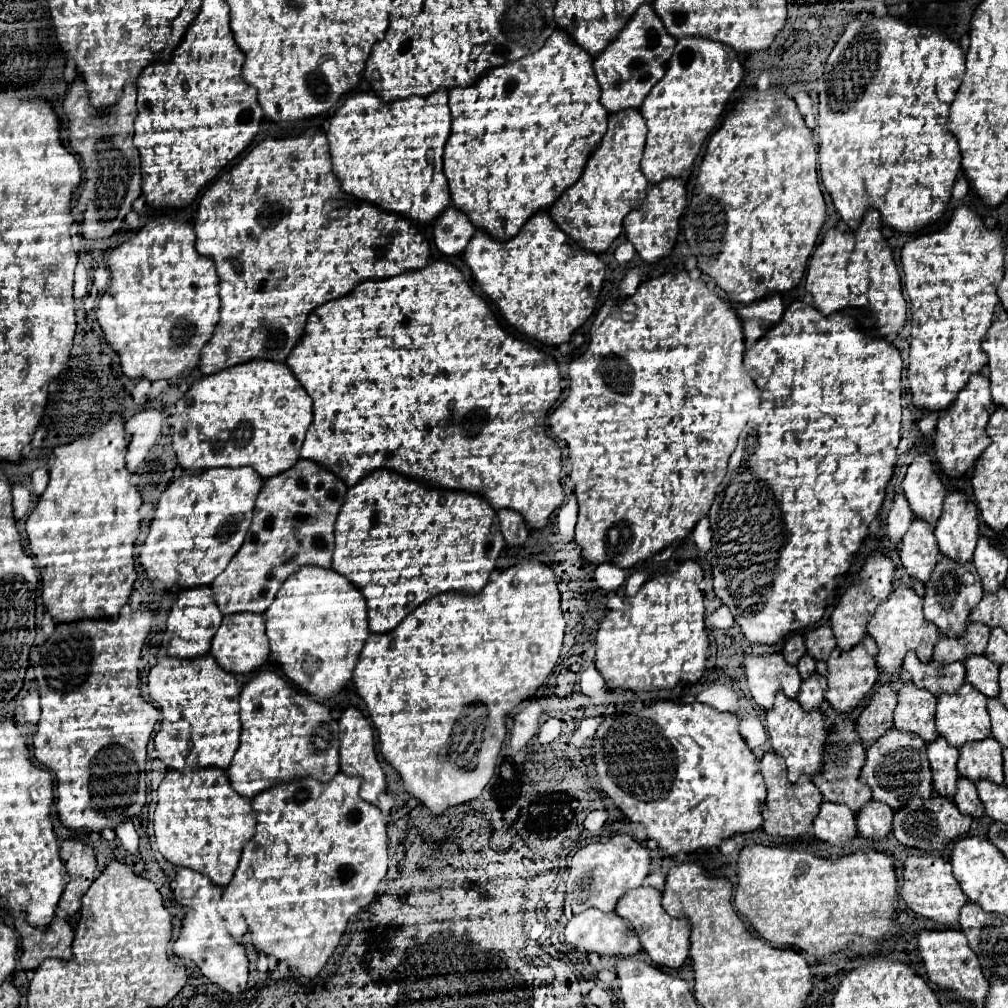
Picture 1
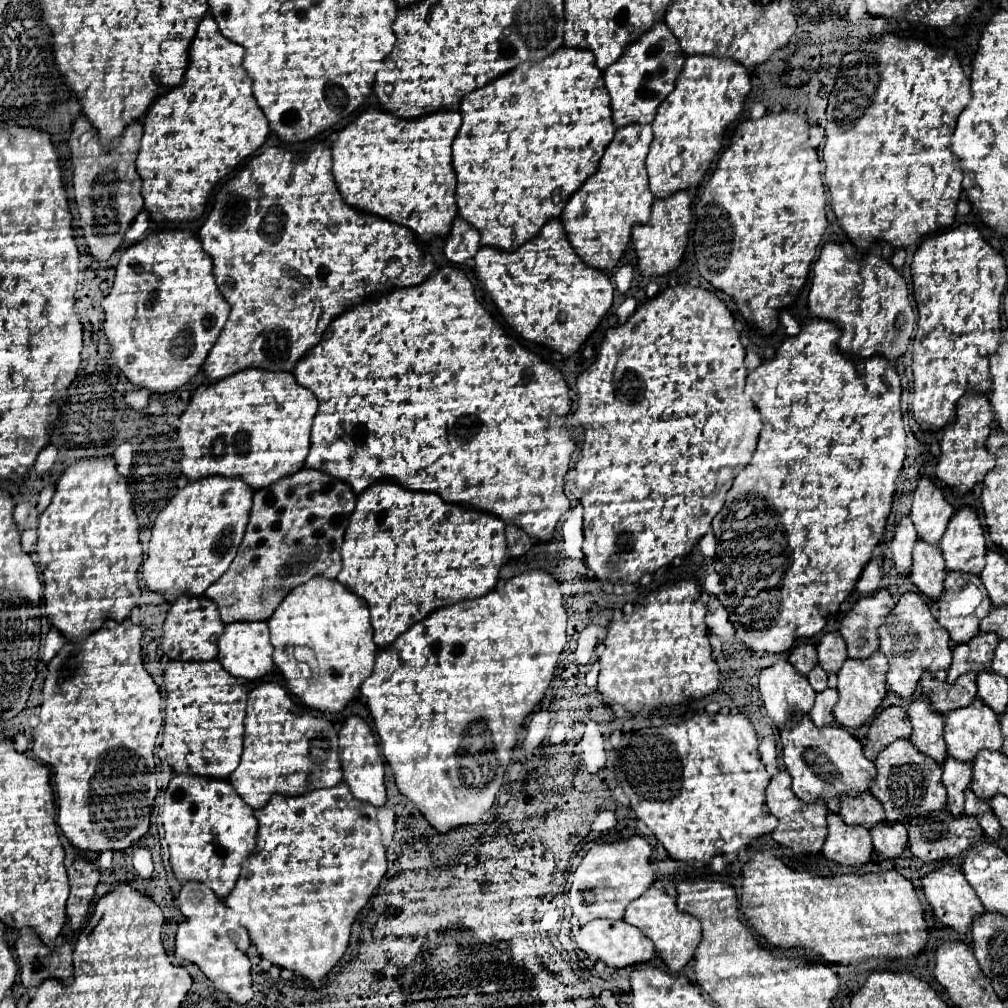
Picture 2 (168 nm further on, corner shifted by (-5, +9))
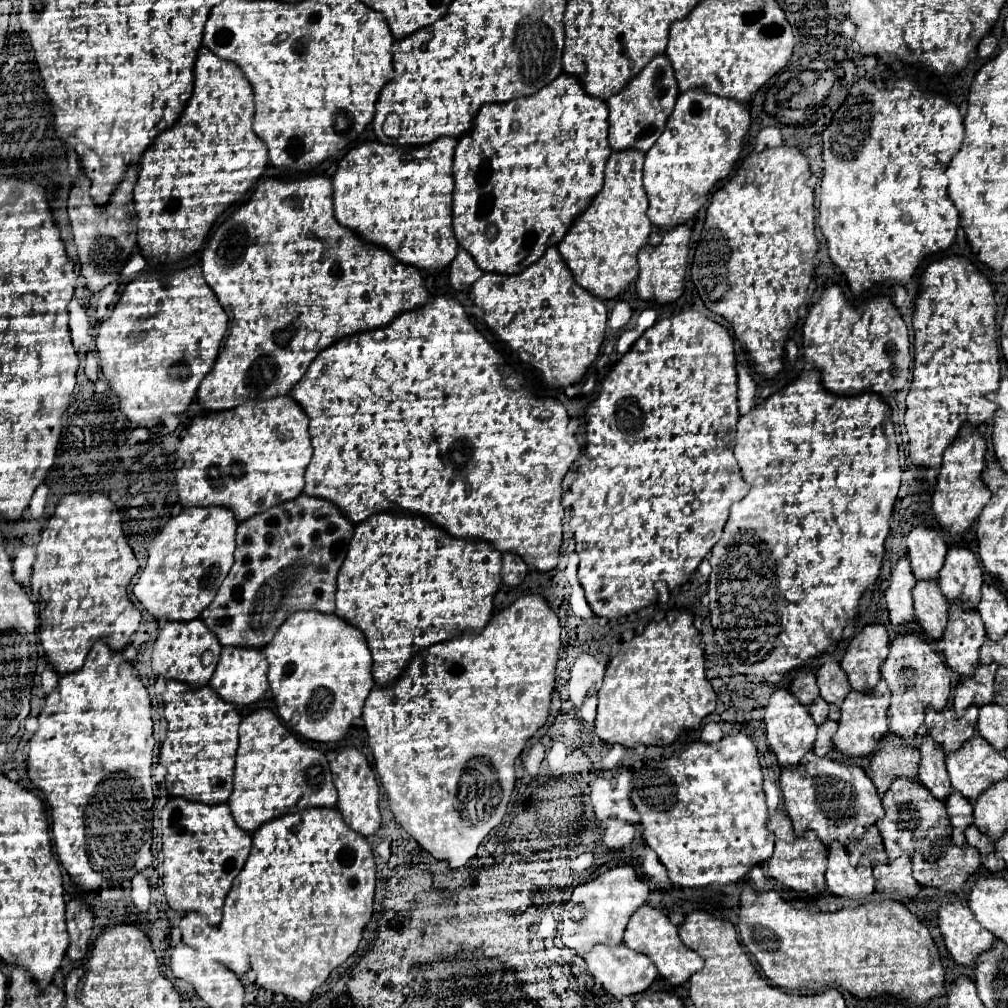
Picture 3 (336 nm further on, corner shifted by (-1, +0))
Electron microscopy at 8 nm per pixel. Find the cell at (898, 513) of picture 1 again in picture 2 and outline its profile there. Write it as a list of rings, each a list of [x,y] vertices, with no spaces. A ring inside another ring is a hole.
[[[904,516],[894,530],[892,538],[892,560],[896,564],[898,574],[908,574],[910,572],[910,562],[912,562],[912,546],[918,540],[918,534],[914,530],[914,524],[910,516]]]

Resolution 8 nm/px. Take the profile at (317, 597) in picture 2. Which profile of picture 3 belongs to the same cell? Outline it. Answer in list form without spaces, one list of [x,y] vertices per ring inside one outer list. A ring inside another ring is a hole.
[[[306,611],[290,615],[264,647],[264,657],[270,665],[268,683],[278,715],[292,733],[314,743],[342,741],[354,717],[362,715],[364,701],[376,685],[370,671],[372,655],[362,631],[336,615]]]

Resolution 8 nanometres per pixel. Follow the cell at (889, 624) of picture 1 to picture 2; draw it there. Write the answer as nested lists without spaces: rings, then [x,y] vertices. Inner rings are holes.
[[[904,592],[892,612],[886,616],[886,622],[880,626],[880,650],[886,654],[890,662],[888,670],[888,686],[902,698],[908,698],[916,690],[916,682],[922,672],[928,670],[936,674],[938,670],[946,670],[952,658],[952,640],[942,626],[938,626],[936,618],[930,612],[930,606],[918,592]]]

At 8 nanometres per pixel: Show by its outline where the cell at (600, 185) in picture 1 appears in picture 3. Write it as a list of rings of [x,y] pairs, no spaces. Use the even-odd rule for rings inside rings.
[[[614,151],[606,163],[606,179],[600,195],[594,197],[590,207],[574,221],[572,229],[558,245],[558,251],[566,261],[568,269],[572,271],[574,281],[602,301],[618,299],[630,287],[630,283],[636,281],[638,277],[636,257],[638,257],[638,251],[646,245],[646,239],[652,231],[652,223],[646,217],[648,197],[642,185],[642,165],[644,165],[644,155],[640,151]]]

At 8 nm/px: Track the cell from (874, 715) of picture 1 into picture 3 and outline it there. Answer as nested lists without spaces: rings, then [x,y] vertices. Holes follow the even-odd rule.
[[[884,745],[870,761],[870,777],[878,789],[878,797],[882,799],[884,793],[890,789],[894,779],[912,779],[918,781],[918,765],[920,753],[914,747],[894,747]]]

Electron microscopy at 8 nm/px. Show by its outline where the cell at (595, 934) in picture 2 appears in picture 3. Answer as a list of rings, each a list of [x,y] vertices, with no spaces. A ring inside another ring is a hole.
[[[620,943],[618,947],[594,947],[586,957],[584,957],[586,965],[588,965],[588,973],[614,997],[614,999],[624,999],[628,995],[636,995],[636,993],[644,993],[652,981],[656,979],[656,967],[654,963],[636,951],[630,951],[624,943]]]

